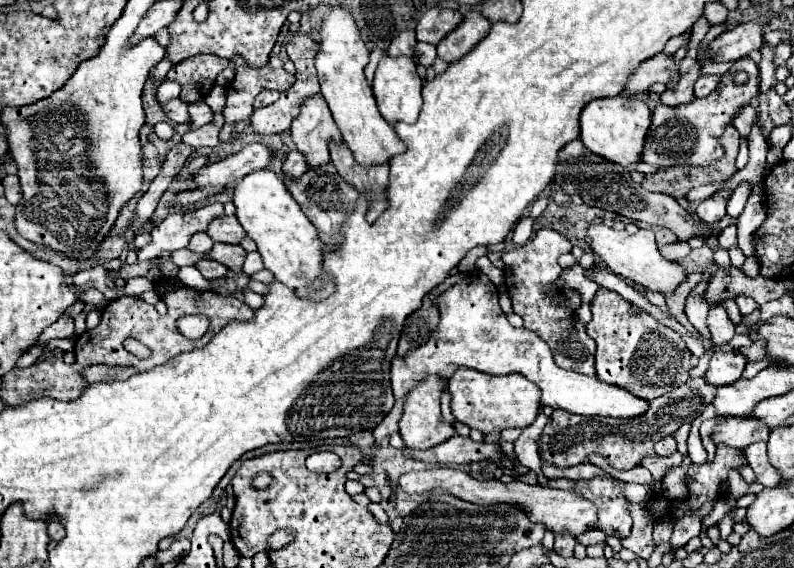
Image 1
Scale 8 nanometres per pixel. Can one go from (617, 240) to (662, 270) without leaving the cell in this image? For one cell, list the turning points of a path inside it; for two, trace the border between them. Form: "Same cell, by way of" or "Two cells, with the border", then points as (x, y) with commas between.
Same cell, by way of (637, 256)

